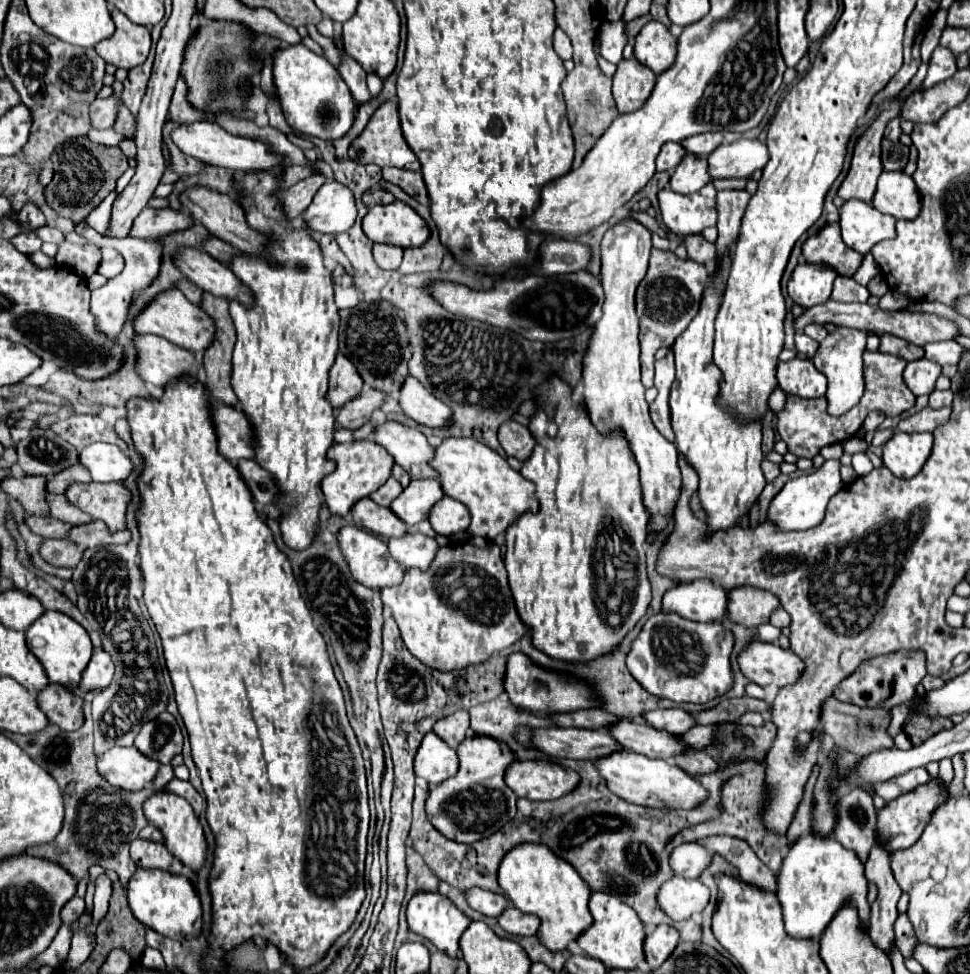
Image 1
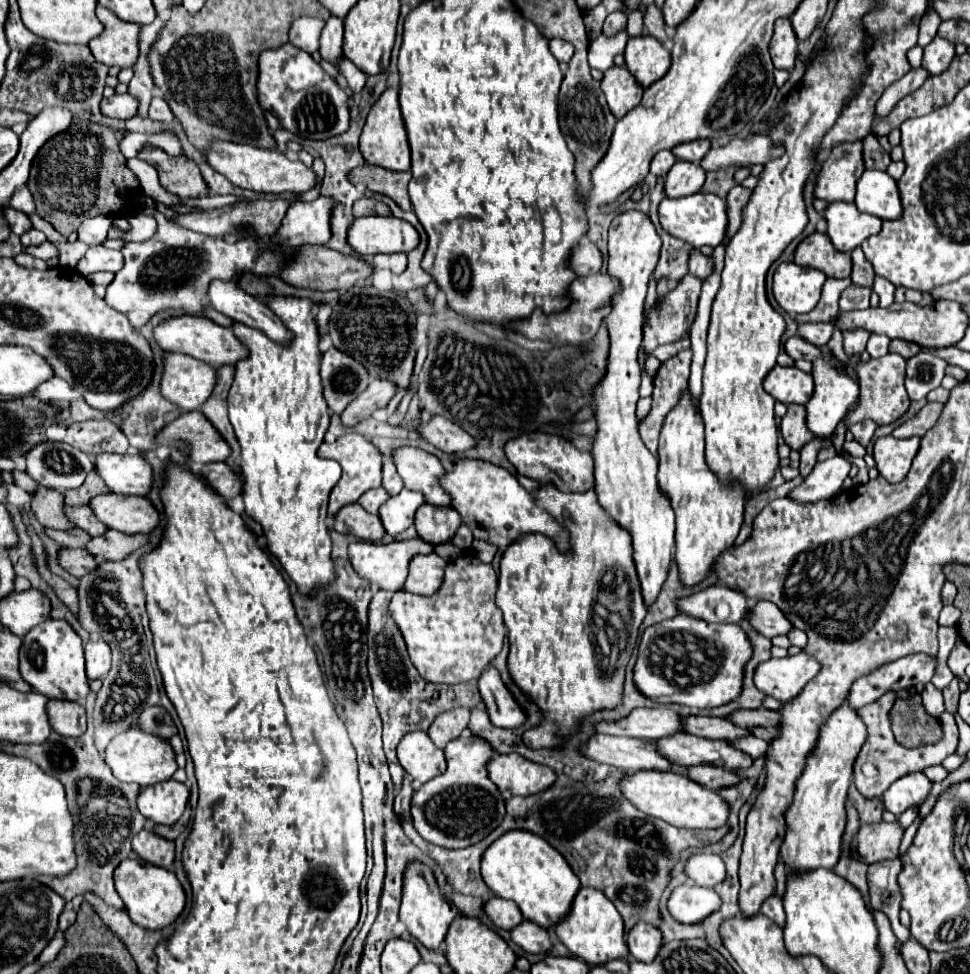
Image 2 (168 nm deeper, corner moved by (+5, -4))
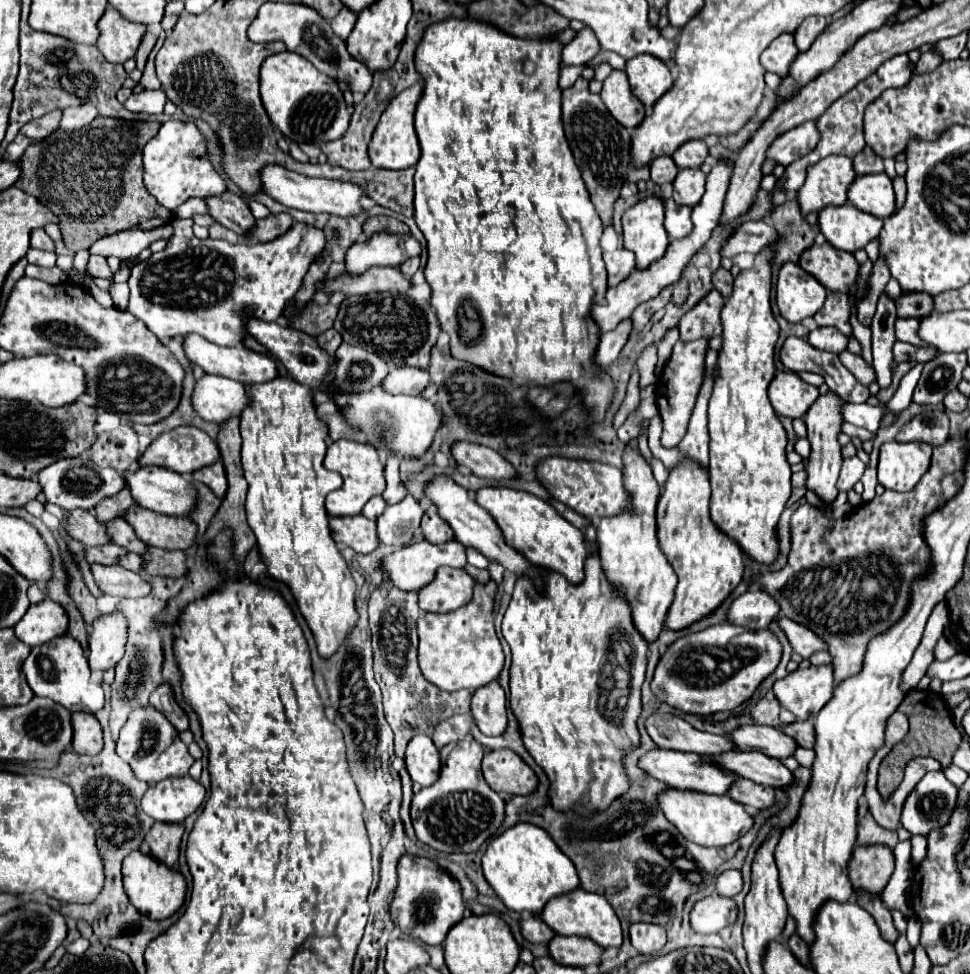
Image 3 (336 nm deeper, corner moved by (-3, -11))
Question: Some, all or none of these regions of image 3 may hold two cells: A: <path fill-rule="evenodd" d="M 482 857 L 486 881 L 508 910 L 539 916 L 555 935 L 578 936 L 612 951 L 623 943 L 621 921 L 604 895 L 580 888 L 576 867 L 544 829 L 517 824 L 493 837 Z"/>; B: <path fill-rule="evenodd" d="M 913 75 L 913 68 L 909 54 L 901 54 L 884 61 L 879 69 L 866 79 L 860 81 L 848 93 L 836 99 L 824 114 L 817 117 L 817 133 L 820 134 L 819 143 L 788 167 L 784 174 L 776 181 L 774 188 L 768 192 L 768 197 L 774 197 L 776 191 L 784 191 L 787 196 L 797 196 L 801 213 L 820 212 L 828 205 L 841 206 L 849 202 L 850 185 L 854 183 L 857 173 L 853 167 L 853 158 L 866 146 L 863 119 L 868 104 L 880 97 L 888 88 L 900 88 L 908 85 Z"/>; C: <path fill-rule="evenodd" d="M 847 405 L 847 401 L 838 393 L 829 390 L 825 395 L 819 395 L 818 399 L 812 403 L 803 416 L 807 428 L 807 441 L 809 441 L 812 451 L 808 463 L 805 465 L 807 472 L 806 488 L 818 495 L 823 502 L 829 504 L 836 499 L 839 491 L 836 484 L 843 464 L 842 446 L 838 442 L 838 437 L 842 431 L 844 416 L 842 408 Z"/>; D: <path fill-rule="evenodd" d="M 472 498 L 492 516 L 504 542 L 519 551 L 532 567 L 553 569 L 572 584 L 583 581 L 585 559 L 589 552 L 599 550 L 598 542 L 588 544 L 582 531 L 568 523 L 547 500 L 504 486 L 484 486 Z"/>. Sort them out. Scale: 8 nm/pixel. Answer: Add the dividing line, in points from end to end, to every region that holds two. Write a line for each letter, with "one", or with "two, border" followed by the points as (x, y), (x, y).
A: two, border (579, 887), (551, 899), (539, 916)
B: two, border (852, 158), (838, 154), (815, 162), (806, 171), (797, 195)
C: one
D: one

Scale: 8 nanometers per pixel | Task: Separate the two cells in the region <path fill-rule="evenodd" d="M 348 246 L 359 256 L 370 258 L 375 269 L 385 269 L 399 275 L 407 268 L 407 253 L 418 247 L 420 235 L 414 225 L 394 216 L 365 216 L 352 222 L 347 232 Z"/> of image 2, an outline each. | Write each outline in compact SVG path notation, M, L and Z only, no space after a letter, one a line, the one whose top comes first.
M365 216L352 222L348 246L359 256L408 253L418 247L420 235L414 225L394 216Z
M407 253L376 254L370 258L375 269L385 269L393 275L399 275L407 268Z

